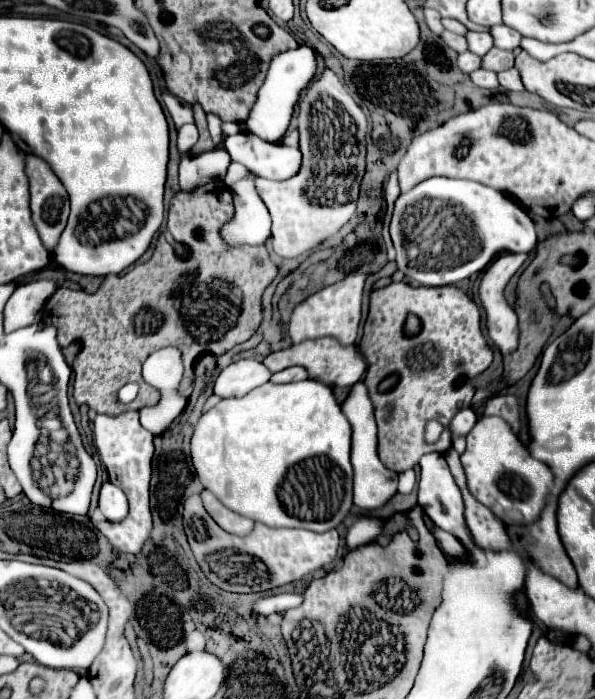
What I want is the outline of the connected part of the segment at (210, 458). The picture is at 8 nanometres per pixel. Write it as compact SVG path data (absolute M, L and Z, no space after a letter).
M313 379L285 383L285 385L265 383L257 389L253 389L251 393L247 393L245 397L221 399L213 409L203 413L203 417L195 425L195 433L191 439L191 459L193 459L195 473L201 479L201 483L205 485L205 489L213 491L221 499L221 503L225 503L225 507L229 507L231 511L239 511L241 515L245 515L253 521L265 523L269 527L299 527L299 529L309 529L315 533L325 533L329 529L339 527L343 523L343 519L347 517L347 513L351 513L351 509L353 509L353 467L351 467L349 455L351 455L351 425L349 425L347 417L343 415L341 405L333 395L333 389L329 385L323 385Z

